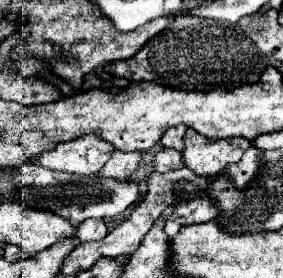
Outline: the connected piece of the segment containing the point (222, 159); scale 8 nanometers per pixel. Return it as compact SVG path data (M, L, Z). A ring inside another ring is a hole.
M187 129L183 141L183 165L197 175L209 177L217 177L227 163L237 163L241 155L251 147L251 141L243 141L241 137L227 141L209 141L193 129Z

